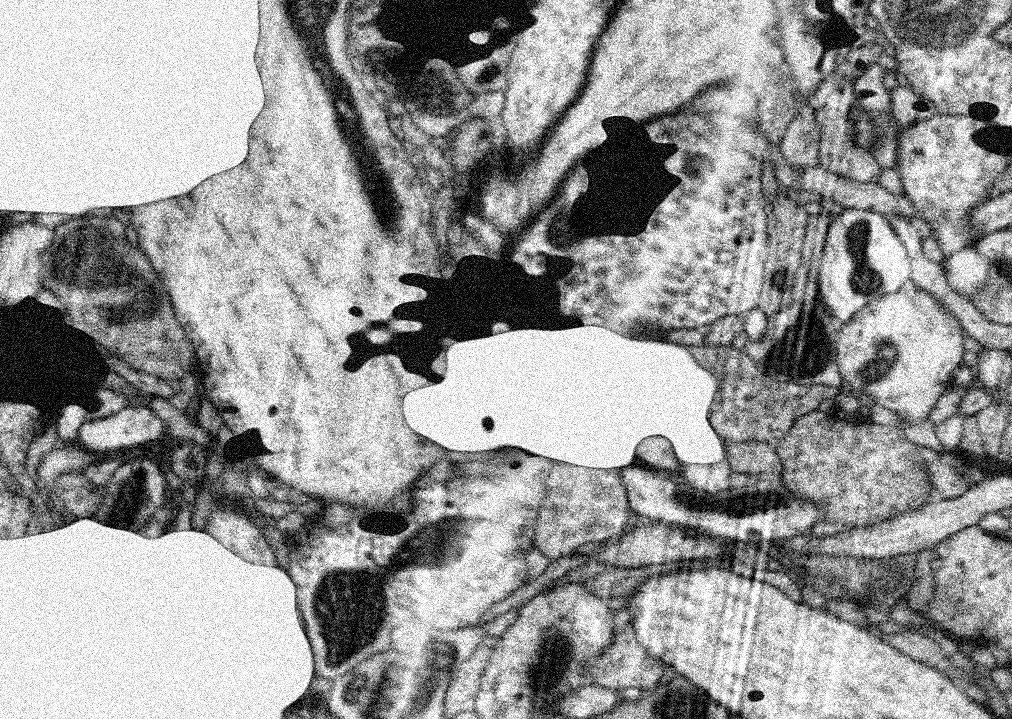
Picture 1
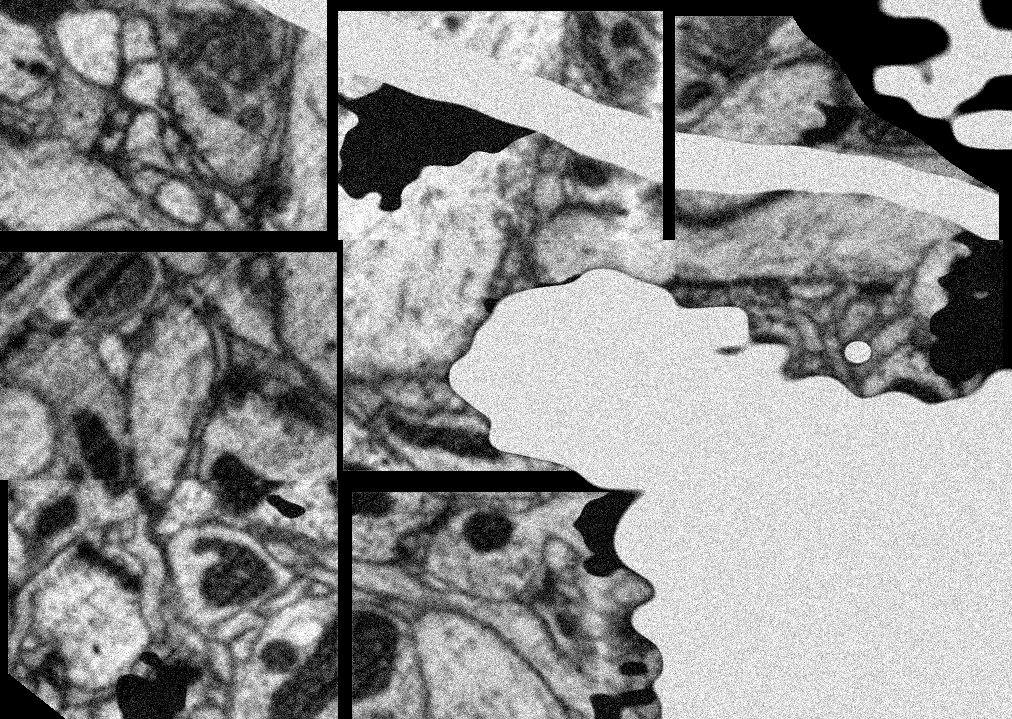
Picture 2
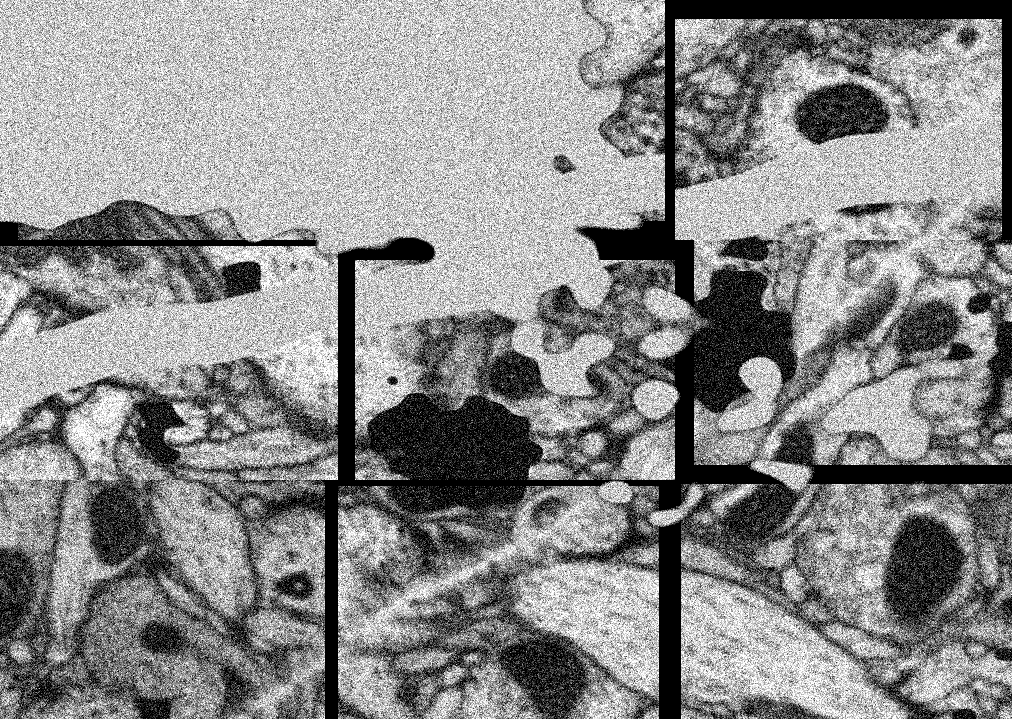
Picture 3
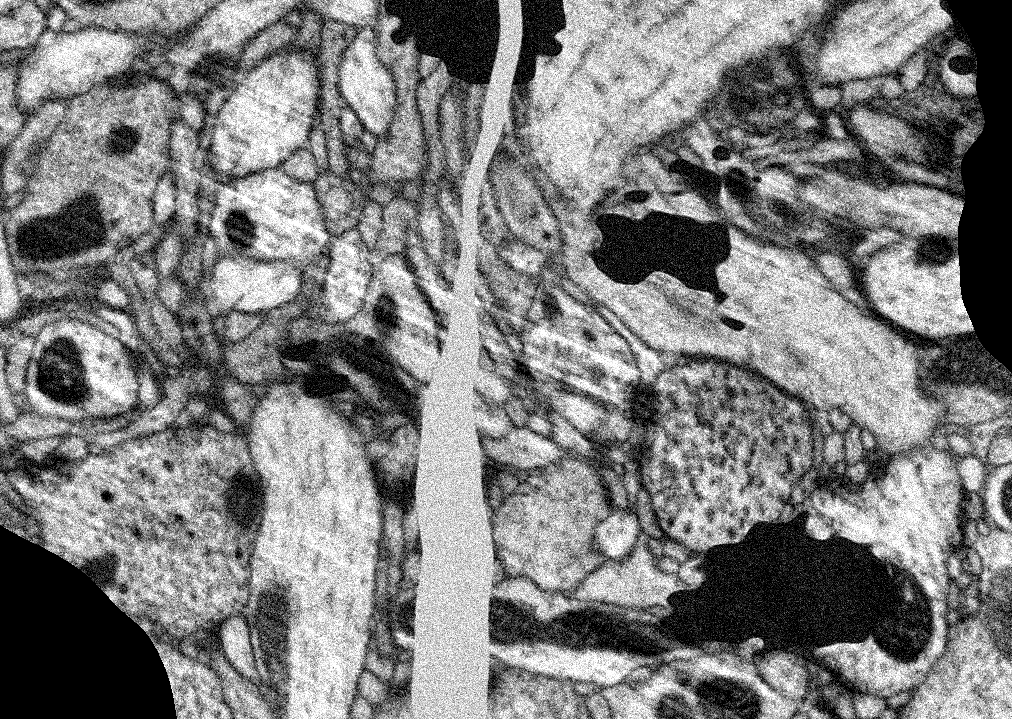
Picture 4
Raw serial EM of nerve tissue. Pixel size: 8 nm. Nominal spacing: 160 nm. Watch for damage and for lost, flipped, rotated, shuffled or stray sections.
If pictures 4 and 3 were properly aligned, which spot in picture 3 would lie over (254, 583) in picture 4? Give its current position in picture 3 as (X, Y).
(629, 677)

